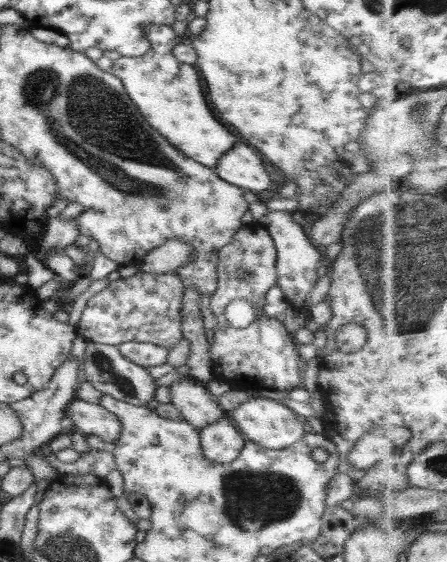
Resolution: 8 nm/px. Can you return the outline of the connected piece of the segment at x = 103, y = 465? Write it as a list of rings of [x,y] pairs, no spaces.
[[[90,448],[72,464],[58,462],[53,453],[48,453],[45,459],[52,462],[60,474],[92,473],[104,479],[110,471],[116,469],[115,457],[110,448],[103,451]]]

